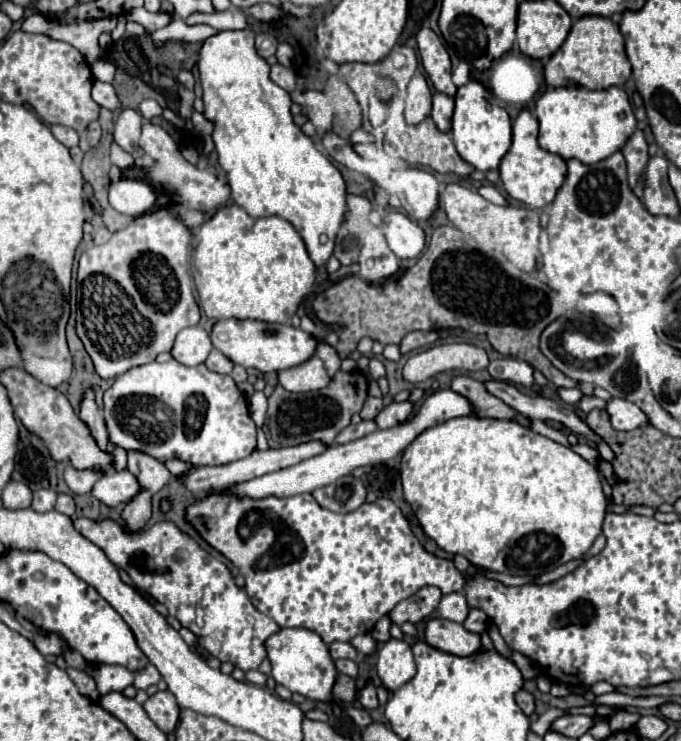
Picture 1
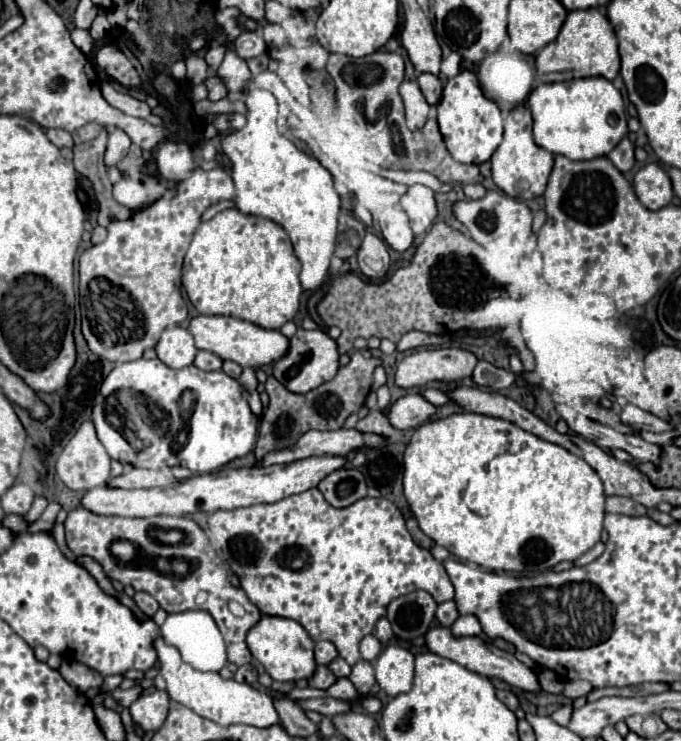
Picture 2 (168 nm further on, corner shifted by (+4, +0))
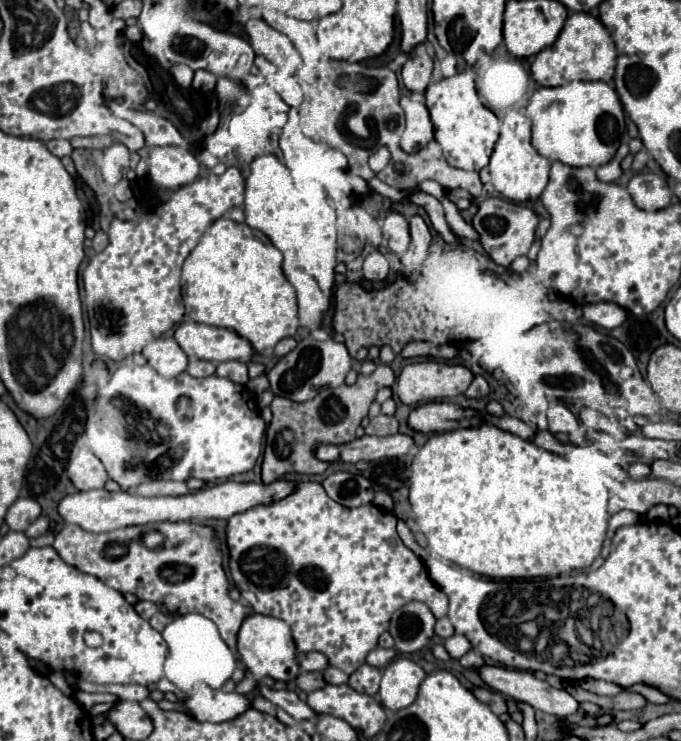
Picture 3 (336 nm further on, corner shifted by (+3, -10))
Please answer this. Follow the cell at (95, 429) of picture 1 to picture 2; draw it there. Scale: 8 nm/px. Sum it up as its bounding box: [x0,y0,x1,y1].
[57,422,111,490]

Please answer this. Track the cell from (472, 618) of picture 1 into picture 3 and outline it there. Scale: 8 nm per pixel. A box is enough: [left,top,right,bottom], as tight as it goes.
[444,634,472,658]

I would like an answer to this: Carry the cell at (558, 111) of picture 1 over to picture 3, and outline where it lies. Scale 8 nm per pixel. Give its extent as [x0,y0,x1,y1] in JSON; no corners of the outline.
[526,82,626,168]

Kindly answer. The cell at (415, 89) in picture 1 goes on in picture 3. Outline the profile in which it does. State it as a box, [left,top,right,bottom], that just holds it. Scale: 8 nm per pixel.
[400,96,434,152]

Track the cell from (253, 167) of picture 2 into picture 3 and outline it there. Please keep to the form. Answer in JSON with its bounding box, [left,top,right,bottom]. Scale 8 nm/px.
[244,154,338,328]

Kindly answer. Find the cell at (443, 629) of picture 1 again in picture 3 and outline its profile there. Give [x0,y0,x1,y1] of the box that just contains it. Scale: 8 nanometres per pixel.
[476,664,578,716]

